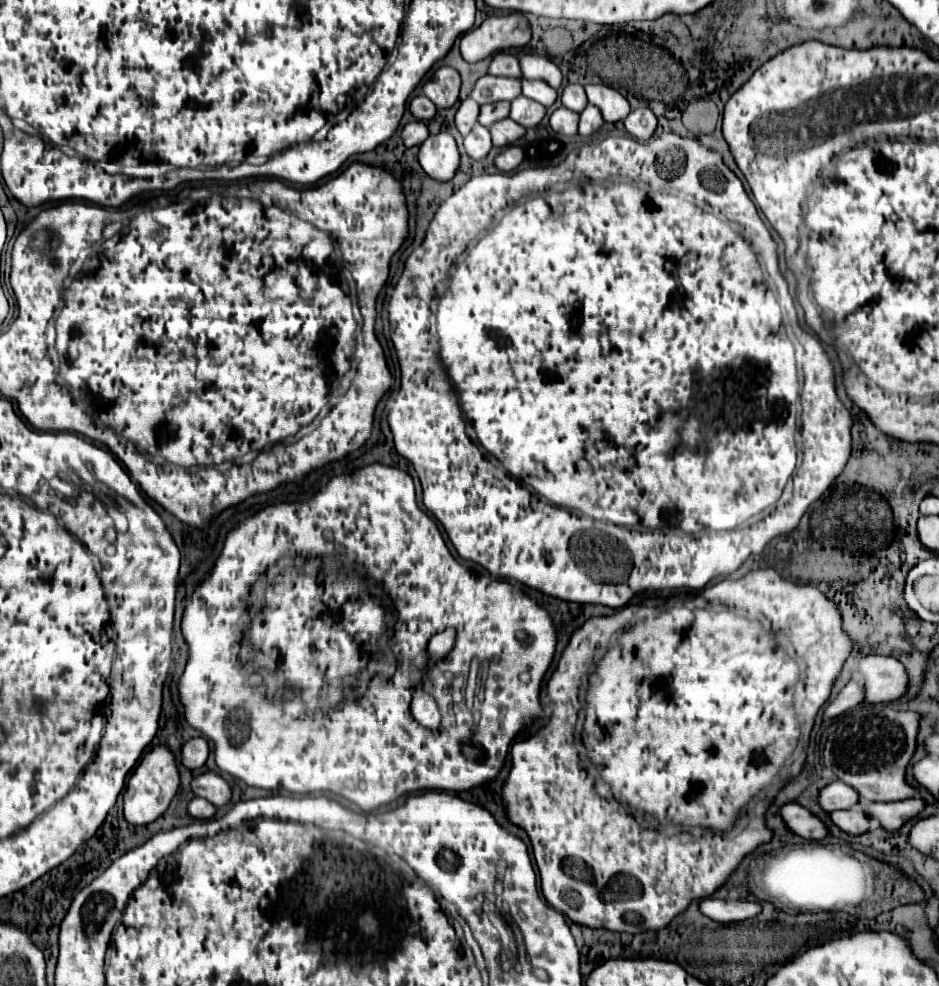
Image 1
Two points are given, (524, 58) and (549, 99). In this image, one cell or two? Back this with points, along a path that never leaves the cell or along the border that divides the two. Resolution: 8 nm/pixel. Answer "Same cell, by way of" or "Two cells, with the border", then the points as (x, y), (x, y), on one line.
Two cells, with the border (522, 78), (544, 81), (545, 83), (548, 83), (551, 87), (553, 87), (553, 89), (557, 90)

